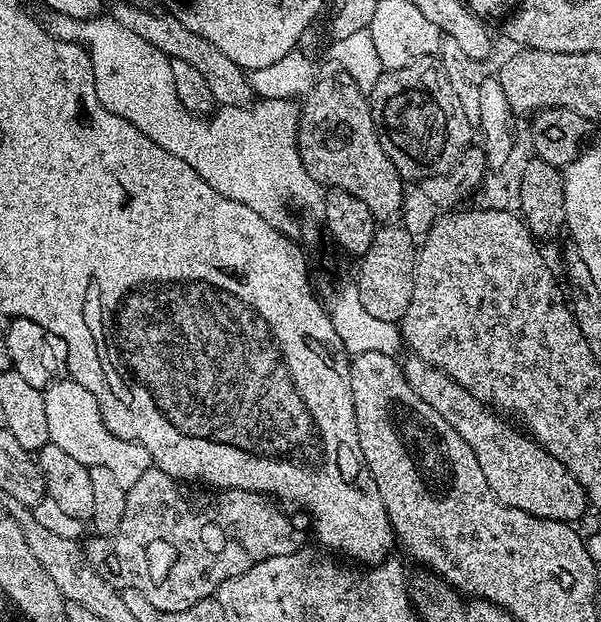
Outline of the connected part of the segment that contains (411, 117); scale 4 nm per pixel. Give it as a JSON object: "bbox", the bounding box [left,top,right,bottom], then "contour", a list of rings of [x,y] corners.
{"bbox":[367,56,475,182],"contour":[[[433,56],[413,60],[402,68],[382,71],[379,82],[375,82],[375,86],[367,94],[367,99],[379,134],[379,142],[387,158],[391,158],[402,181],[420,182],[451,170],[457,165],[466,148],[470,147],[472,140],[469,139],[473,132],[475,136],[474,125],[467,122],[467,114],[463,114],[463,106],[459,106],[459,94],[455,94],[451,82],[447,82],[447,74],[441,68],[440,59]]]}

